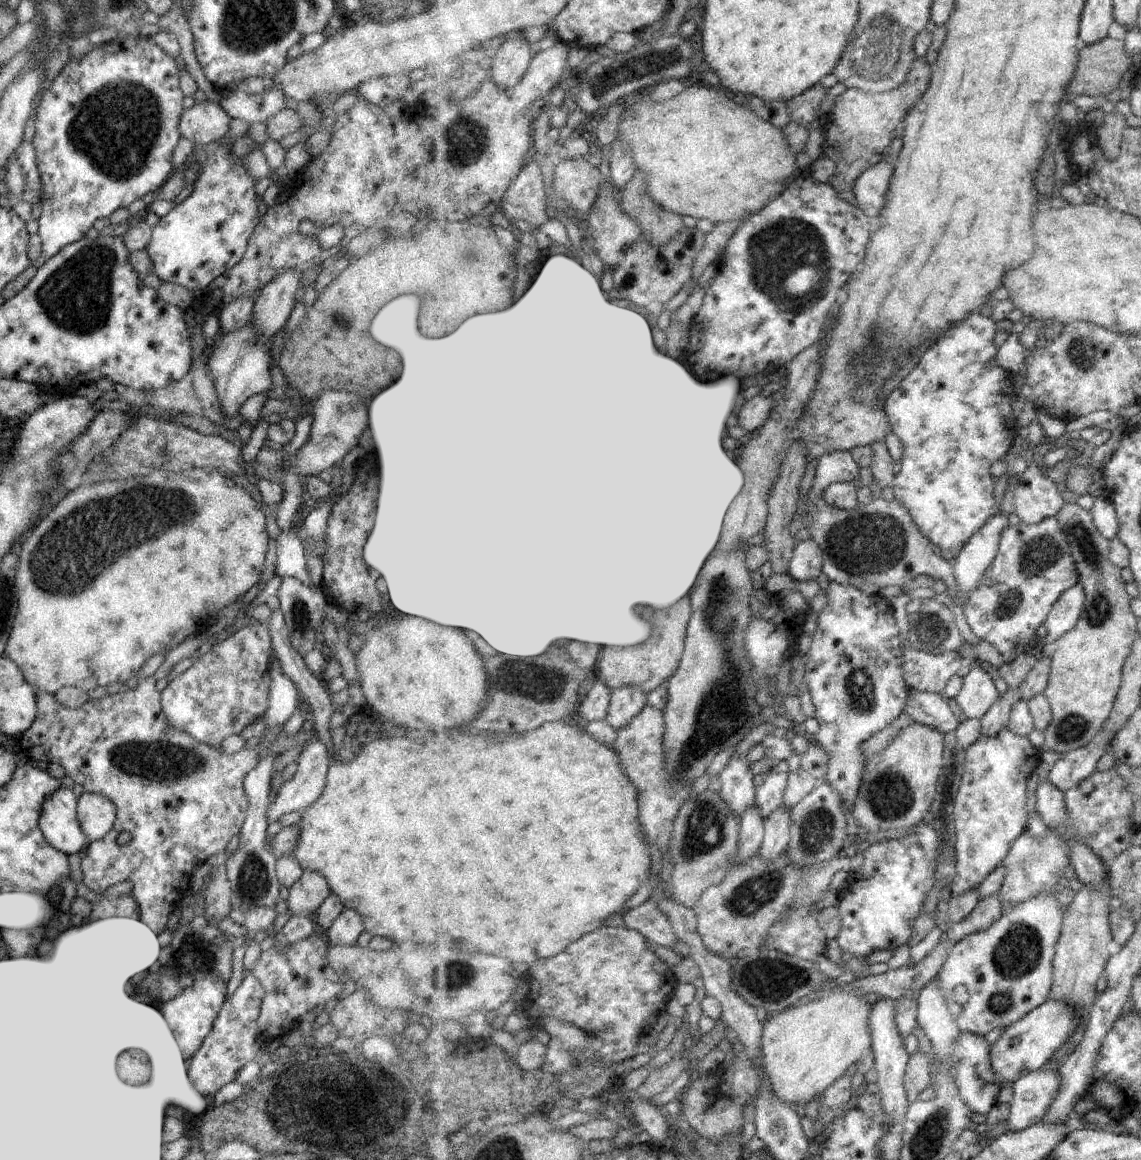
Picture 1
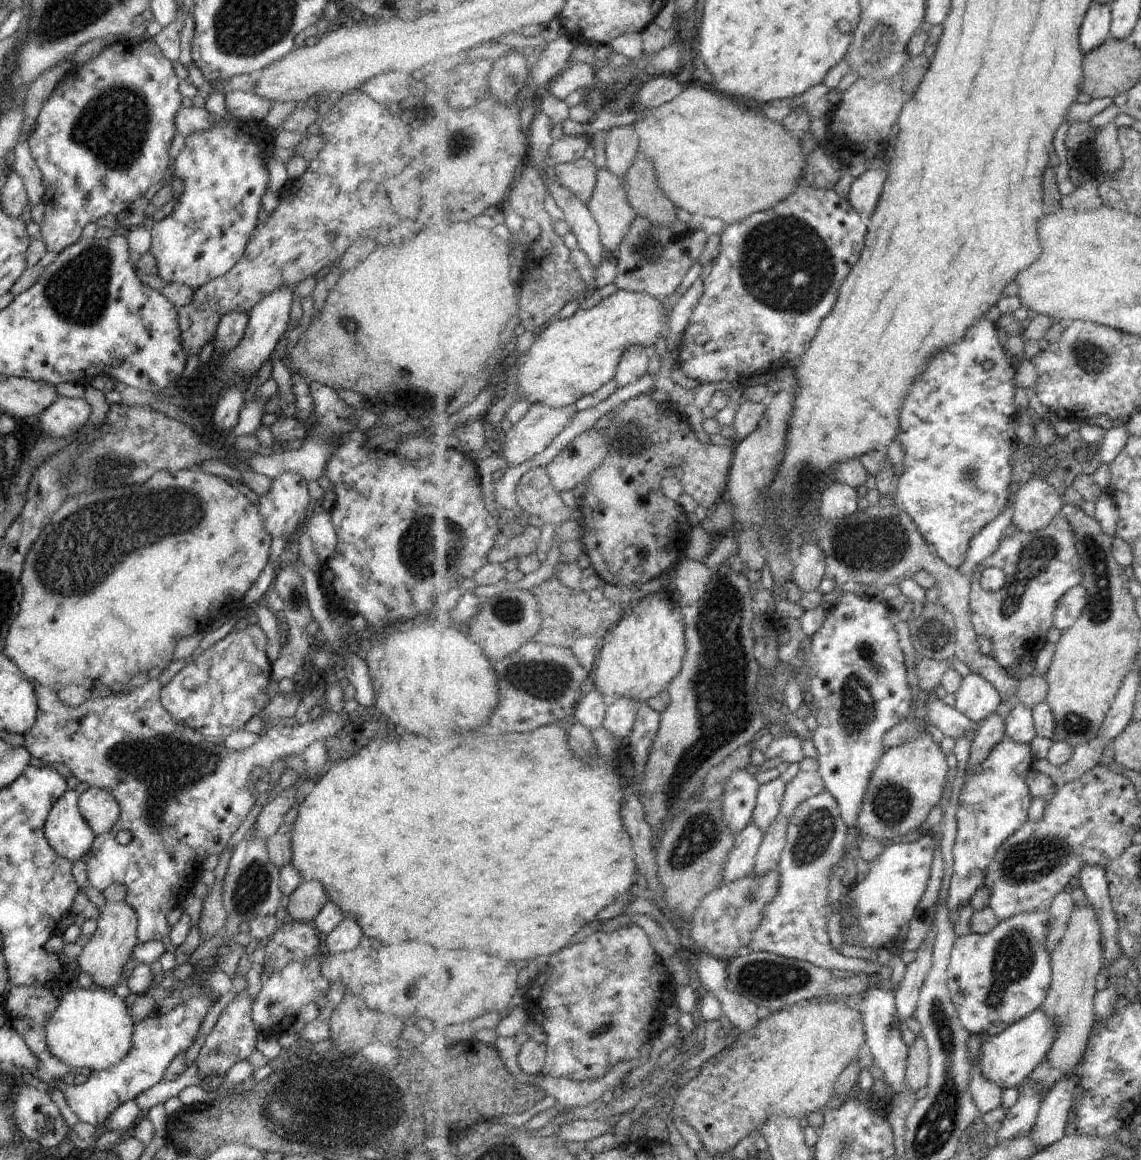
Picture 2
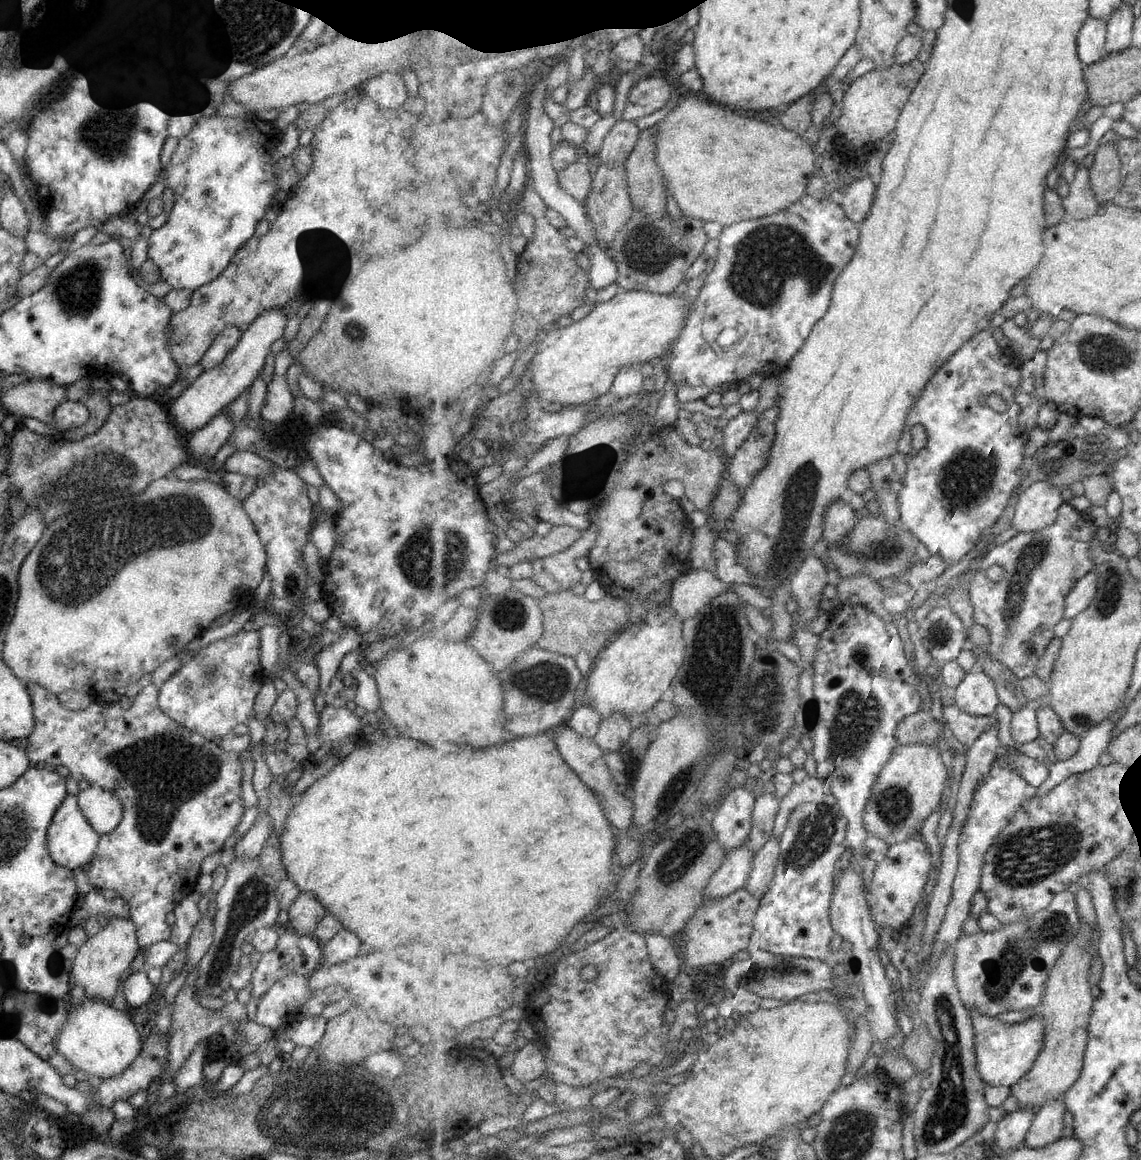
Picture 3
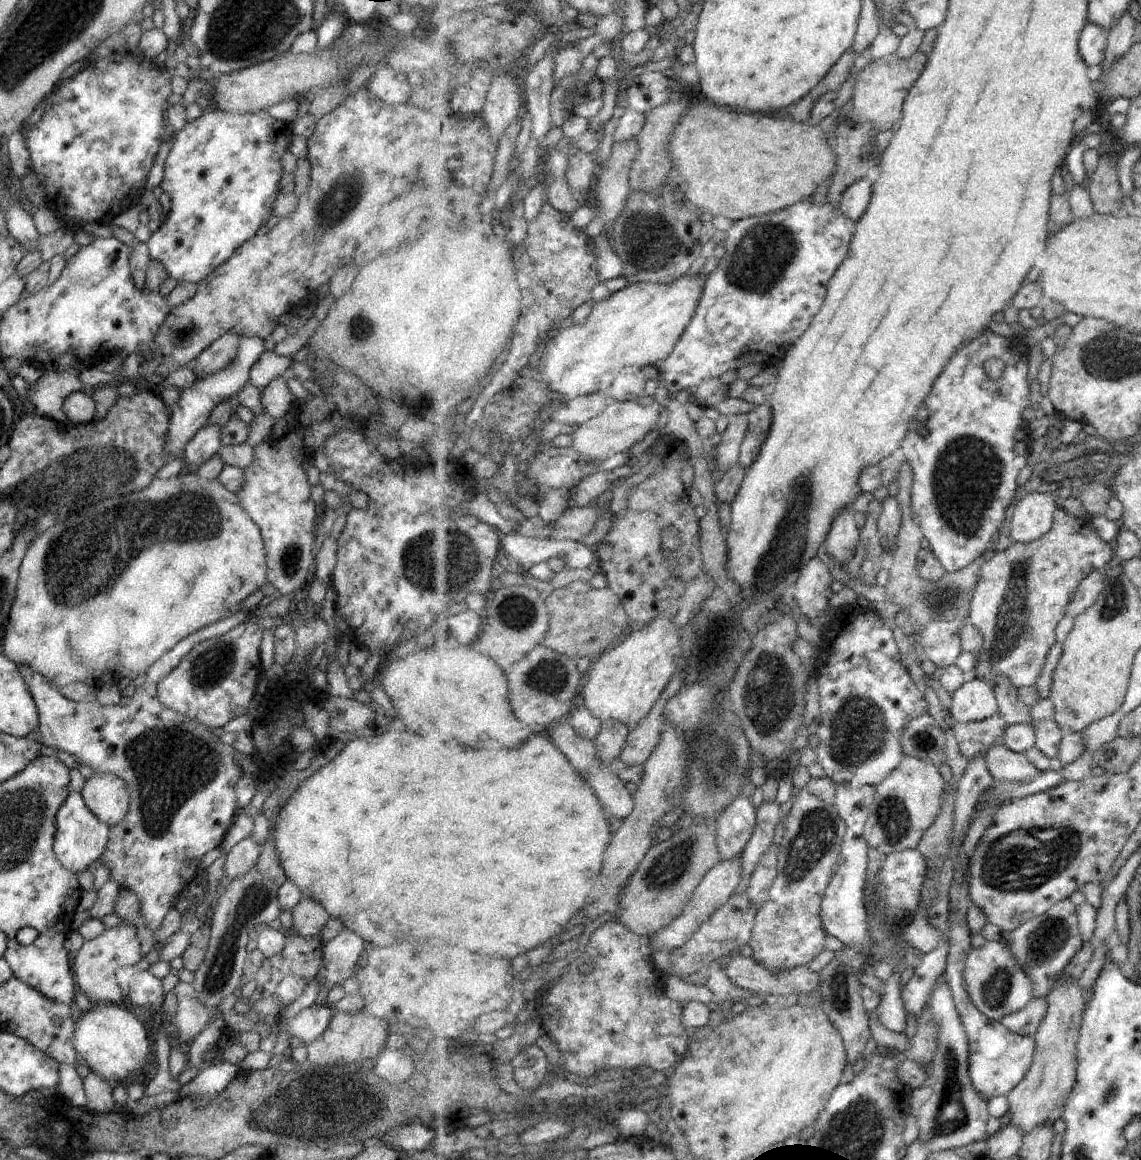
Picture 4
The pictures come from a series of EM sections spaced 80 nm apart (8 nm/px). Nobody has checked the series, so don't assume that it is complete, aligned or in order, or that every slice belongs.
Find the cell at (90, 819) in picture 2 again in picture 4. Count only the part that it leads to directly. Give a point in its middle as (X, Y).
(105, 795)

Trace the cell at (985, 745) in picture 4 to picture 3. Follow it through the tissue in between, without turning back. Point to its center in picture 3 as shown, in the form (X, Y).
(968, 729)

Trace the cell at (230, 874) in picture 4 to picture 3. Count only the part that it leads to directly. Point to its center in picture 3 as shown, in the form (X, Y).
(249, 847)

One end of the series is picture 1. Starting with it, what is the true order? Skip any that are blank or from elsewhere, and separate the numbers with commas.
1, 2, 3, 4

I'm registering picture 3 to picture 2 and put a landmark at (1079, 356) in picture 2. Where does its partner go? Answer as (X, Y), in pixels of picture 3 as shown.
(1081, 351)

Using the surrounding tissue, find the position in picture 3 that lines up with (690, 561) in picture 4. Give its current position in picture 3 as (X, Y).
(688, 566)

